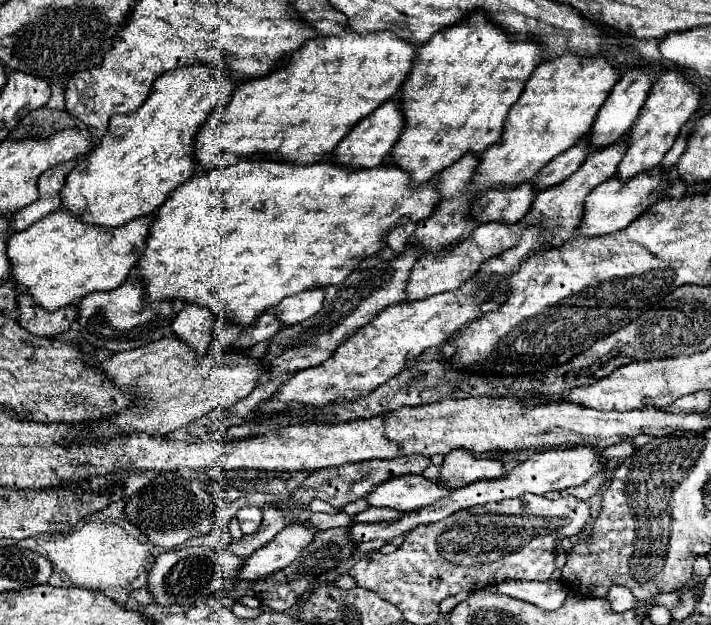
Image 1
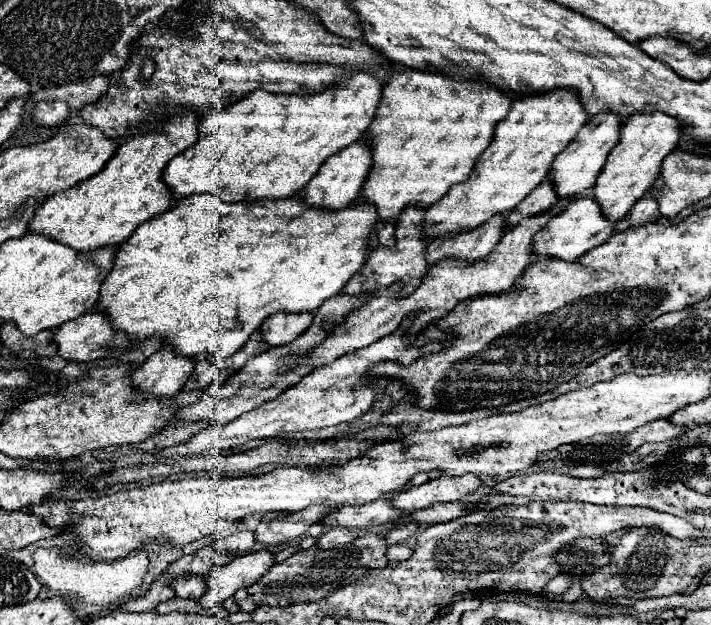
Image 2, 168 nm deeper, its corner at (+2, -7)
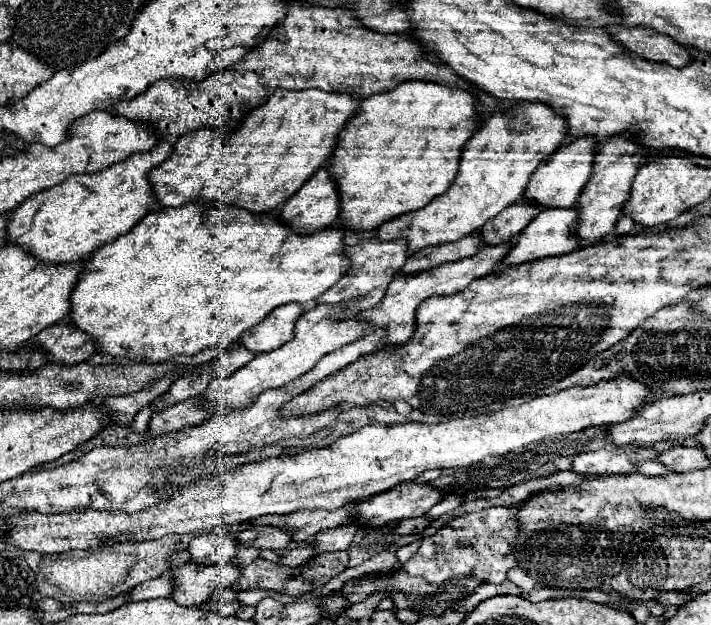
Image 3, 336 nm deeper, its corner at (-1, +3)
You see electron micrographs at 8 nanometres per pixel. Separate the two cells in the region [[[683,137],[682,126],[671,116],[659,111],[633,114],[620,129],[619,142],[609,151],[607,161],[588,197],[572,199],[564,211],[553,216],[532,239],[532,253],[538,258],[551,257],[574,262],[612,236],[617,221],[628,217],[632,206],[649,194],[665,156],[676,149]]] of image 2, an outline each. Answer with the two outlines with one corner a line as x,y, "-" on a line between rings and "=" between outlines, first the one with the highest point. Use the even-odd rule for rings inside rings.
659,111
633,114
623,121
619,142
609,151
590,194
600,204
601,212
609,221
617,222
627,218
632,206
643,195
649,194
663,159
676,149
682,137
679,122
=
581,197
572,199
564,211
553,216
551,221
545,224
541,231
537,231
532,239
532,253
536,253
538,258
551,257
574,262
592,248
603,244
612,236
616,228
614,221
609,221
608,217
601,212
600,204
591,197

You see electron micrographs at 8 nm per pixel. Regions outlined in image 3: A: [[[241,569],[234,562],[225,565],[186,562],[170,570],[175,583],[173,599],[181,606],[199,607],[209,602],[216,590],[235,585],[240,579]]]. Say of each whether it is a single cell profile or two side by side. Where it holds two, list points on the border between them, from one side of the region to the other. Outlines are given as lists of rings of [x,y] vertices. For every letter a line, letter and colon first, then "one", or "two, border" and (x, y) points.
A: one

